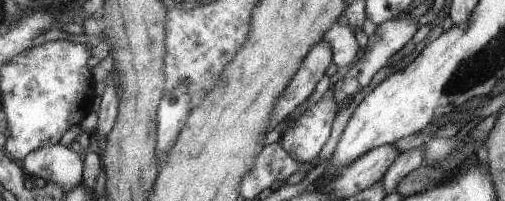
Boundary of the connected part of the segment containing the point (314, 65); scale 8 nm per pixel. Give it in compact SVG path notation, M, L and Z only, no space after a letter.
M323 39L315 44L308 52L305 59L300 64L300 68L293 75L292 80L285 88L285 92L278 99L274 112L270 117L269 130L297 106L297 104L306 100L314 89L317 81L326 74L326 68L332 63L332 50L327 41Z

